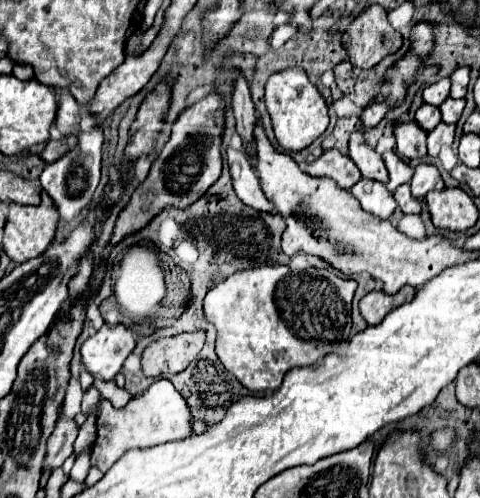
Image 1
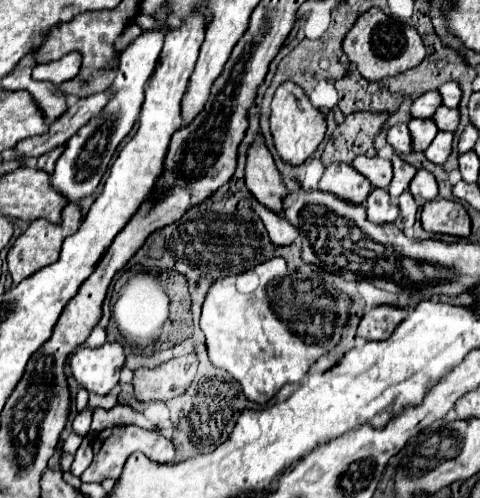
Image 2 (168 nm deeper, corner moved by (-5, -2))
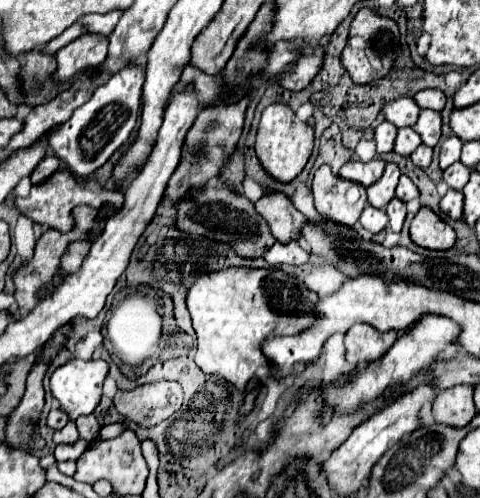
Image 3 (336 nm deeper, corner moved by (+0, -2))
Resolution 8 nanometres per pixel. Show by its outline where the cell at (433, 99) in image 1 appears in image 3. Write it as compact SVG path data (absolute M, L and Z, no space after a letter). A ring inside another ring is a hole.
M397 98L391 100L383 106L383 116L387 122L391 122L397 128L405 128L405 126L413 126L417 116L419 116L419 108L415 108L415 102L411 98Z

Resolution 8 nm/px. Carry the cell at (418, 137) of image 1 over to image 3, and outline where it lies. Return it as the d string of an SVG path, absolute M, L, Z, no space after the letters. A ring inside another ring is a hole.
M383 122L373 130L373 134L375 134L375 144L377 144L377 154L387 154L393 150L391 144L395 142L397 128L391 128L391 124Z

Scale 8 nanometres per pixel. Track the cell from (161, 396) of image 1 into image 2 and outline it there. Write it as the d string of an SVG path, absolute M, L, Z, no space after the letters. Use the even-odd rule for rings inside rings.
M114 426L110 430L104 430L100 432L96 438L94 438L94 460L92 464L88 466L88 470L80 476L82 482L102 482L104 478L118 478L120 472L122 472L122 466L128 458L128 454L140 450L144 452L150 460L156 460L160 464L166 464L166 462L172 462L174 460L174 454L176 454L176 446L170 438L166 438L158 428L152 428L152 430L146 430L146 428L140 428L140 426Z

